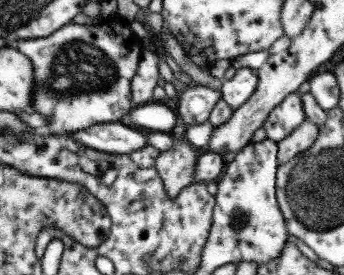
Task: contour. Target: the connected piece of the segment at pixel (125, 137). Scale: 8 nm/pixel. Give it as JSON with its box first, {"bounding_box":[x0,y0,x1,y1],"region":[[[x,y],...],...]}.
{"bounding_box":[69,121,147,154],"region":[[[125,121],[99,123],[87,129],[69,133],[71,138],[91,149],[105,153],[129,154],[147,145],[146,130],[129,126]]]}

